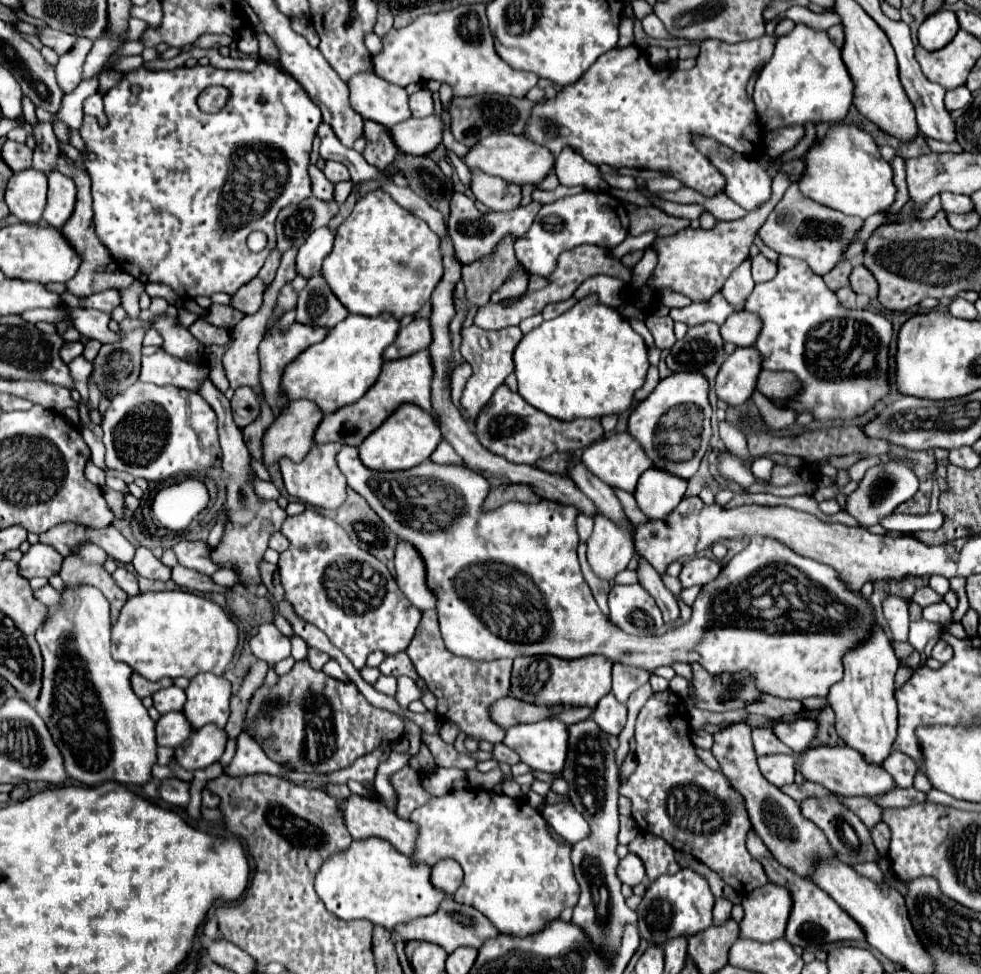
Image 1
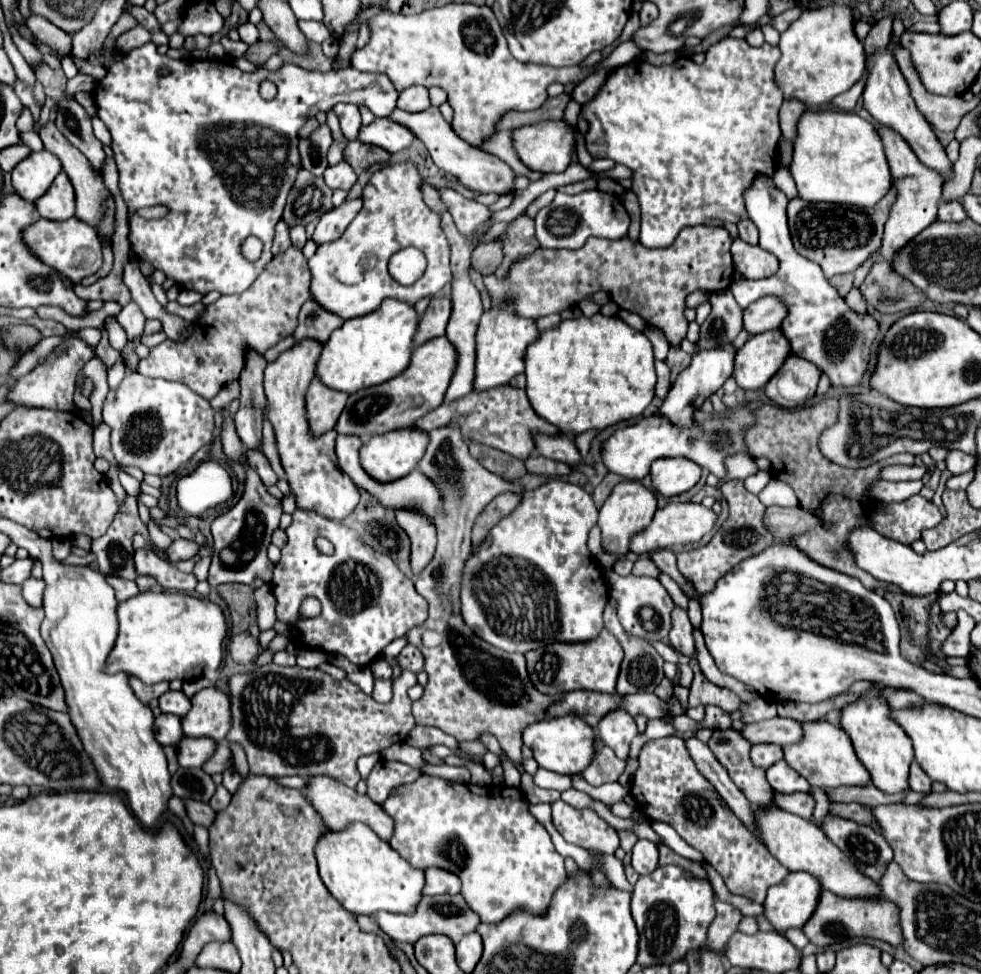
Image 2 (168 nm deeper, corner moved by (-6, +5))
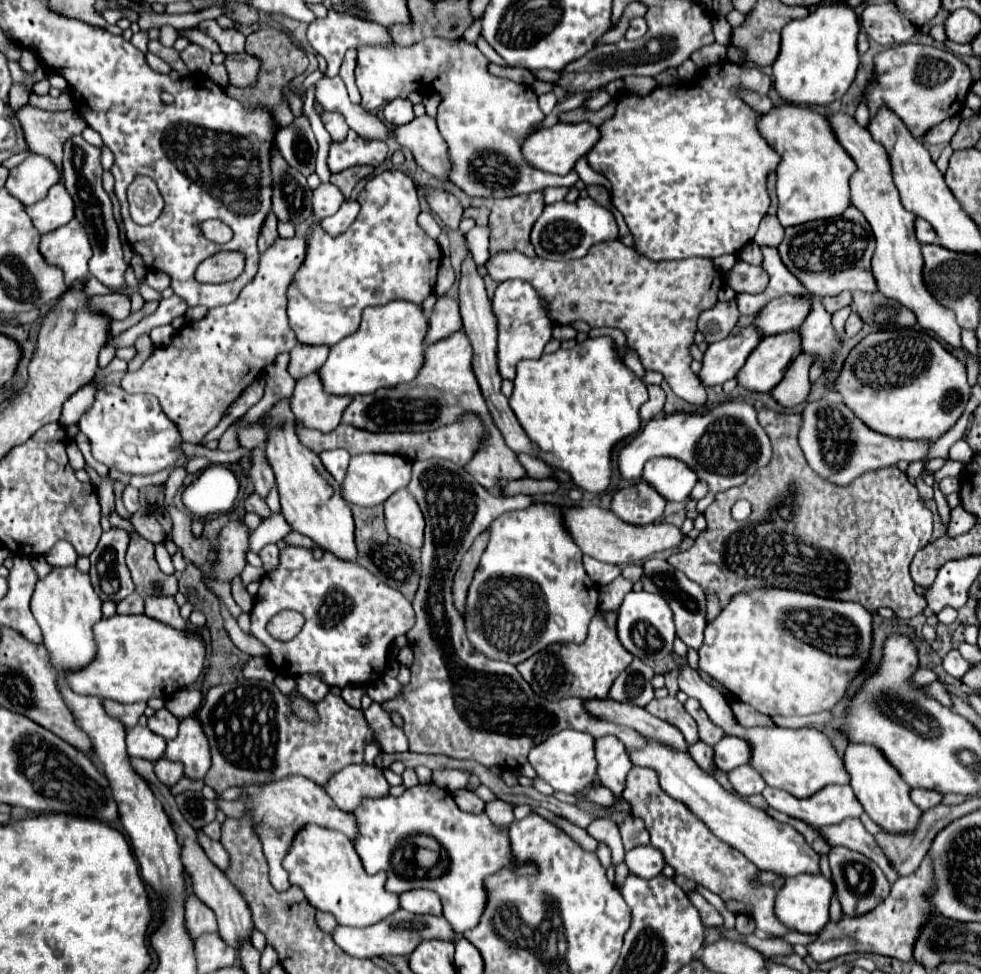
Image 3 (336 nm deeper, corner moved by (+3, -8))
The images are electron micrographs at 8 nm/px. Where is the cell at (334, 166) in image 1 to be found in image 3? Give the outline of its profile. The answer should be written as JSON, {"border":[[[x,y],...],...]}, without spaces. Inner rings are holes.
{"border":[[[321,184],[313,190],[313,214],[317,218],[327,218],[339,210],[339,206],[345,202],[343,194],[333,184]]]}

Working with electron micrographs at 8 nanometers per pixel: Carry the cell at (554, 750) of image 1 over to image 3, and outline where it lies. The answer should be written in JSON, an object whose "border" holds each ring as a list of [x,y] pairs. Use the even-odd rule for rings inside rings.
{"border":[[[561,730],[531,748],[529,764],[535,768],[537,778],[551,784],[553,790],[565,792],[565,794],[575,794],[581,788],[585,788],[591,780],[595,780],[595,776],[597,776],[593,742],[595,742],[595,738],[591,738],[591,734],[583,734],[577,730]]]}

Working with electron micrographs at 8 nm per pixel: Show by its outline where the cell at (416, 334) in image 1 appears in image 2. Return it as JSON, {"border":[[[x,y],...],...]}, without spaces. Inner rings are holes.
{"border":[[[434,297],[426,309],[426,313],[420,319],[418,331],[416,331],[416,347],[424,345],[426,341],[440,337],[446,333],[448,319],[452,315],[452,301],[450,297]]]}

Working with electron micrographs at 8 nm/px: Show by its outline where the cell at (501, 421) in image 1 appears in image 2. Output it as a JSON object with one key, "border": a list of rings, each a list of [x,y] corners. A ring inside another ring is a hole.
{"border":[[[510,385],[494,387],[494,389],[486,389],[486,391],[470,391],[468,395],[460,397],[456,401],[442,403],[432,413],[420,417],[412,427],[430,433],[432,429],[450,427],[450,425],[458,425],[466,445],[470,445],[470,443],[488,445],[488,447],[500,449],[512,457],[518,457],[522,461],[534,451],[534,439],[532,439],[534,431],[544,431],[544,433],[556,435],[556,429],[552,429],[548,425],[548,421],[540,421],[540,417],[536,417],[536,413],[532,413],[532,407],[528,405],[528,397],[526,397],[524,389],[514,389]]]}

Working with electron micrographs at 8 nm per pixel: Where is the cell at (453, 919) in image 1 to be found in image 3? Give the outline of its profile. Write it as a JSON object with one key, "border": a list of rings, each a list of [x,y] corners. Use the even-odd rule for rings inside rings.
{"border":[[[397,910],[395,914],[387,916],[385,920],[367,926],[367,928],[349,928],[349,926],[337,926],[333,940],[339,944],[347,954],[355,958],[375,958],[375,956],[409,956],[415,946],[423,940],[455,940],[455,930],[451,930],[451,924],[443,916],[431,916],[431,914],[411,914],[407,910]]]}

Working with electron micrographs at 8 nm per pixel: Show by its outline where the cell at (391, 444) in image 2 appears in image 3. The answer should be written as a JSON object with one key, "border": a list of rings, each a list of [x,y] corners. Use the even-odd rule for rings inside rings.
{"border":[[[359,454],[349,462],[349,470],[343,482],[343,498],[357,506],[383,504],[393,492],[405,488],[411,480],[411,462],[395,454]]]}

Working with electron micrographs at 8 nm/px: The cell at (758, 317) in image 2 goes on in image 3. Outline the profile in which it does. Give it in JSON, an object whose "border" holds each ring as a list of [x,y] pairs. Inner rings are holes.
{"border":[[[781,296],[771,300],[763,310],[755,316],[753,328],[759,336],[775,336],[781,332],[791,332],[801,326],[809,312],[807,302],[793,296]]]}

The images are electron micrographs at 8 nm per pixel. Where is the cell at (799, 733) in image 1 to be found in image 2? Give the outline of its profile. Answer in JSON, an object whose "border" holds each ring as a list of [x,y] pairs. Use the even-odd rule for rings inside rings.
{"border":[[[774,717],[768,721],[758,721],[758,723],[748,723],[740,729],[740,735],[750,741],[750,745],[760,745],[760,743],[774,743],[774,745],[788,745],[796,743],[800,739],[800,723],[794,719],[782,719]]]}

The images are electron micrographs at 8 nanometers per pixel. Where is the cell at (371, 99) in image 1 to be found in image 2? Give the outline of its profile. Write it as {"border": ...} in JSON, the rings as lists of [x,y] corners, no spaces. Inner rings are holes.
{"border":[[[146,43],[142,47],[136,47],[136,49],[130,49],[130,51],[122,53],[122,57],[118,61],[114,61],[114,63],[110,63],[106,67],[106,75],[98,81],[98,85],[94,89],[94,101],[96,101],[96,107],[98,107],[98,117],[106,123],[106,127],[112,133],[112,151],[116,155],[116,165],[118,165],[118,171],[120,171],[120,191],[122,191],[124,201],[126,201],[128,211],[130,211],[128,225],[130,225],[132,251],[136,253],[138,259],[144,259],[144,261],[152,263],[156,269],[162,269],[170,279],[174,279],[184,289],[194,289],[194,291],[198,291],[202,295],[206,295],[210,291],[220,291],[222,295],[232,295],[232,293],[246,291],[254,283],[254,279],[260,275],[260,271],[272,259],[270,247],[272,247],[272,237],[274,237],[274,225],[282,217],[282,211],[284,211],[284,205],[286,205],[286,197],[288,197],[288,193],[290,193],[290,189],[292,189],[292,185],[296,181],[298,169],[302,167],[300,165],[300,155],[298,155],[298,131],[306,123],[306,119],[312,117],[316,111],[332,109],[332,105],[336,105],[336,103],[366,105],[376,117],[386,117],[388,113],[392,113],[392,109],[396,109],[396,97],[398,97],[398,91],[392,89],[392,83],[388,83],[386,77],[376,77],[374,73],[360,73],[354,67],[348,67],[348,69],[342,69],[342,71],[322,73],[322,71],[306,71],[302,67],[286,63],[280,71],[258,69],[254,73],[244,73],[238,67],[234,67],[232,63],[224,63],[222,59],[220,61],[218,59],[204,59],[204,61],[182,59],[182,61],[176,61],[176,59],[170,59],[166,55],[160,55],[156,51],[154,43]],[[160,67],[168,67],[170,75],[160,77],[158,75]],[[264,79],[272,81],[278,87],[278,93],[276,93],[276,97],[272,101],[264,101],[260,97],[260,93],[258,93],[260,83]],[[154,205],[168,207],[168,215],[162,217],[162,219],[142,219],[136,213],[142,207],[154,207]],[[250,235],[258,237],[264,243],[262,257],[256,263],[246,261],[242,257],[242,253],[240,253],[240,243],[246,237],[250,237]]]}

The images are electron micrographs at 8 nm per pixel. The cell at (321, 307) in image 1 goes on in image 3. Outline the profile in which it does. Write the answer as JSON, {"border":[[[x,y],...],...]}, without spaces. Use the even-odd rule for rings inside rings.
{"border":[[[301,342],[295,344],[291,350],[291,362],[287,366],[293,378],[303,378],[307,374],[317,372],[329,354],[329,346],[303,346]]]}

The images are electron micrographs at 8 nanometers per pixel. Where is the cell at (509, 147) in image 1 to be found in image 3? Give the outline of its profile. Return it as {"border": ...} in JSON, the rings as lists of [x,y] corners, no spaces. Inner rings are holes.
{"border":[[[587,122],[581,124],[555,124],[553,128],[543,128],[533,132],[521,146],[523,158],[527,164],[531,164],[531,168],[543,170],[547,174],[557,174],[557,176],[565,176],[577,162],[577,158],[585,156],[593,144],[599,140],[599,130]]]}

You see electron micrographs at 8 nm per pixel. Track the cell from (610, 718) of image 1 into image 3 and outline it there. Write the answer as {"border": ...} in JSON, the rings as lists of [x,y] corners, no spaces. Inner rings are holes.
{"border":[[[603,736],[595,740],[595,756],[597,756],[597,776],[603,786],[611,788],[615,794],[623,792],[625,776],[631,770],[629,754],[625,746],[615,736]]]}

